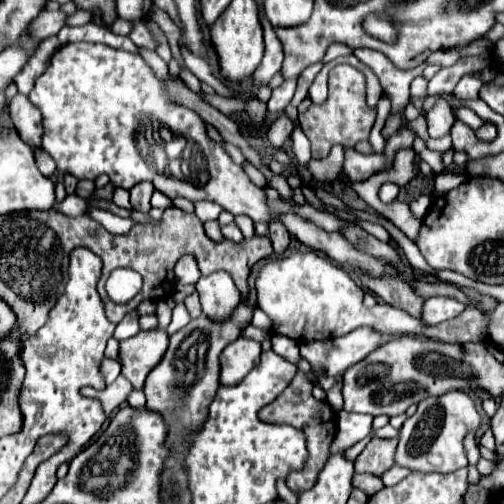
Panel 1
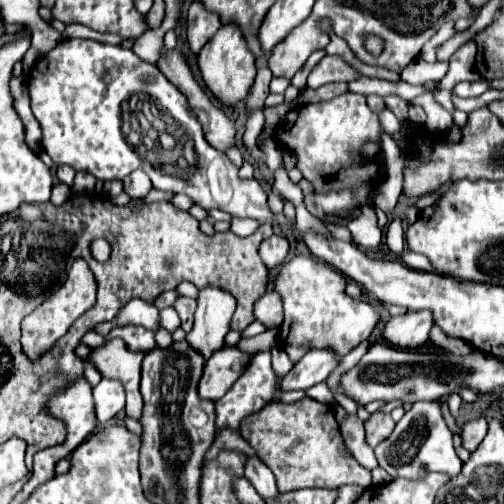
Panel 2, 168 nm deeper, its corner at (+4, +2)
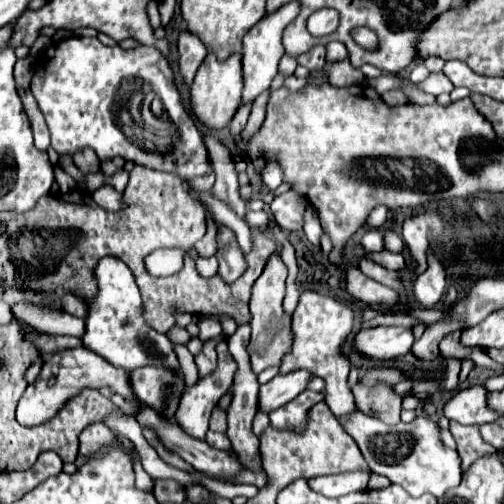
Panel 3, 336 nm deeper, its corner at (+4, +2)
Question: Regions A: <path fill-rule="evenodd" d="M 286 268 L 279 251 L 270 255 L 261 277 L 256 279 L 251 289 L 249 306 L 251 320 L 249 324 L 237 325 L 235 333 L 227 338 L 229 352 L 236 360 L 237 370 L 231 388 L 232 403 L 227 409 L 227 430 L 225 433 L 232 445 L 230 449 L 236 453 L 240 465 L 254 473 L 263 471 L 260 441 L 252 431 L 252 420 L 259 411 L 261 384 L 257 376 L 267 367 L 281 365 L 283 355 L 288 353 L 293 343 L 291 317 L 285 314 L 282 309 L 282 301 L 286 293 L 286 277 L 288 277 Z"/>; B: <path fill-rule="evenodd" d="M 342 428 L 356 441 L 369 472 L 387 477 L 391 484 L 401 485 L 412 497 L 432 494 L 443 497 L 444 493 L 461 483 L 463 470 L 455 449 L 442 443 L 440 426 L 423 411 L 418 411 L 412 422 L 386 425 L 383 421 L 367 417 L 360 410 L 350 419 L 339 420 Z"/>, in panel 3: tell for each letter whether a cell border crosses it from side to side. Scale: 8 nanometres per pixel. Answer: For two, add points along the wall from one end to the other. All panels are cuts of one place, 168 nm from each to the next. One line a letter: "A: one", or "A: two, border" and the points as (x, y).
A: two, border (249, 324), (250, 338), (246, 345), (246, 352), (250, 369), (257, 375)
B: one

